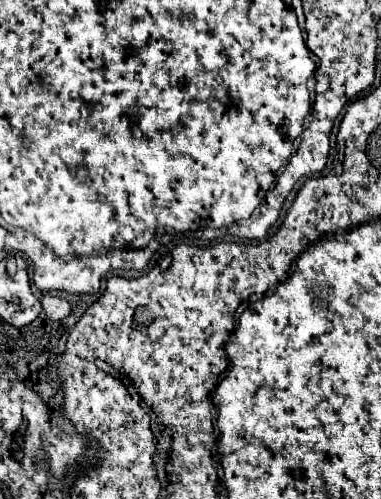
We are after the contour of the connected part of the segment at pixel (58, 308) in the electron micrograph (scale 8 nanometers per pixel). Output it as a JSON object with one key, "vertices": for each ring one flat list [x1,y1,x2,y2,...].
{"vertices":[[45,294,45,296,39,298,39,302,41,302,43,312,45,312,45,316,47,316,49,320,63,320,63,318,71,312,69,302,67,302,65,298,59,298,59,296,49,296,49,294]]}

